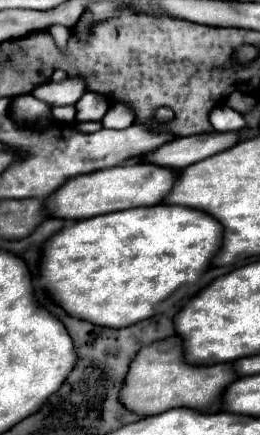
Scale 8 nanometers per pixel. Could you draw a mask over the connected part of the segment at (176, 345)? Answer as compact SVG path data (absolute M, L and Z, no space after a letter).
M171 336L153 342L139 350L131 360L131 370L127 372L127 382L121 390L121 402L127 410L135 410L139 416L155 416L171 408L193 408L199 412L219 412L223 390L237 380L231 364L215 366L191 366L183 360L183 342L179 336Z

